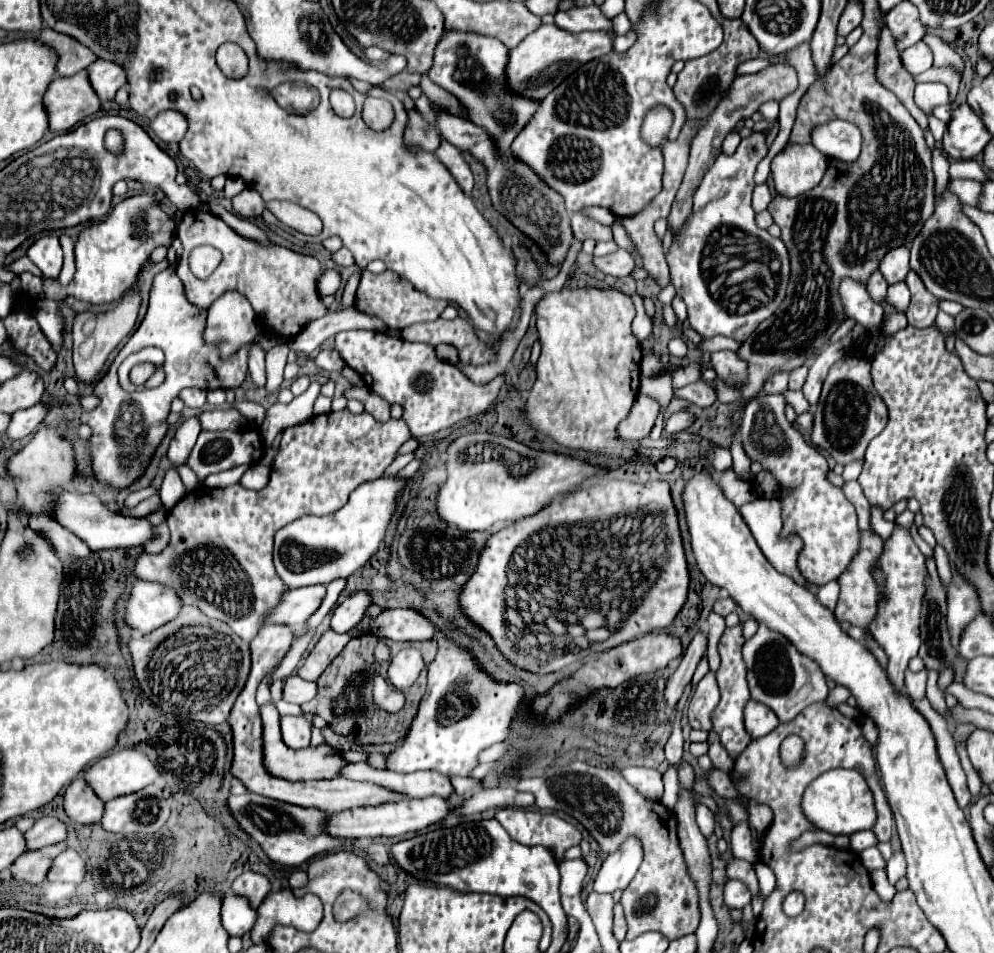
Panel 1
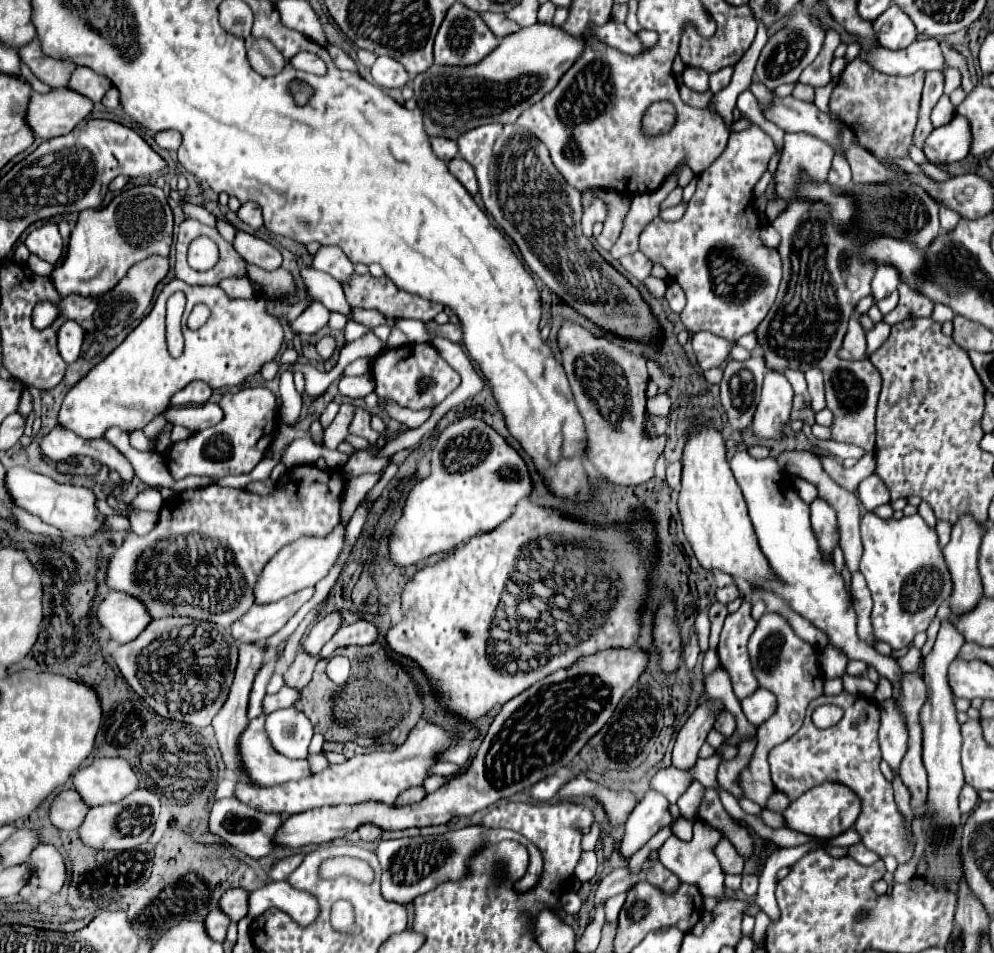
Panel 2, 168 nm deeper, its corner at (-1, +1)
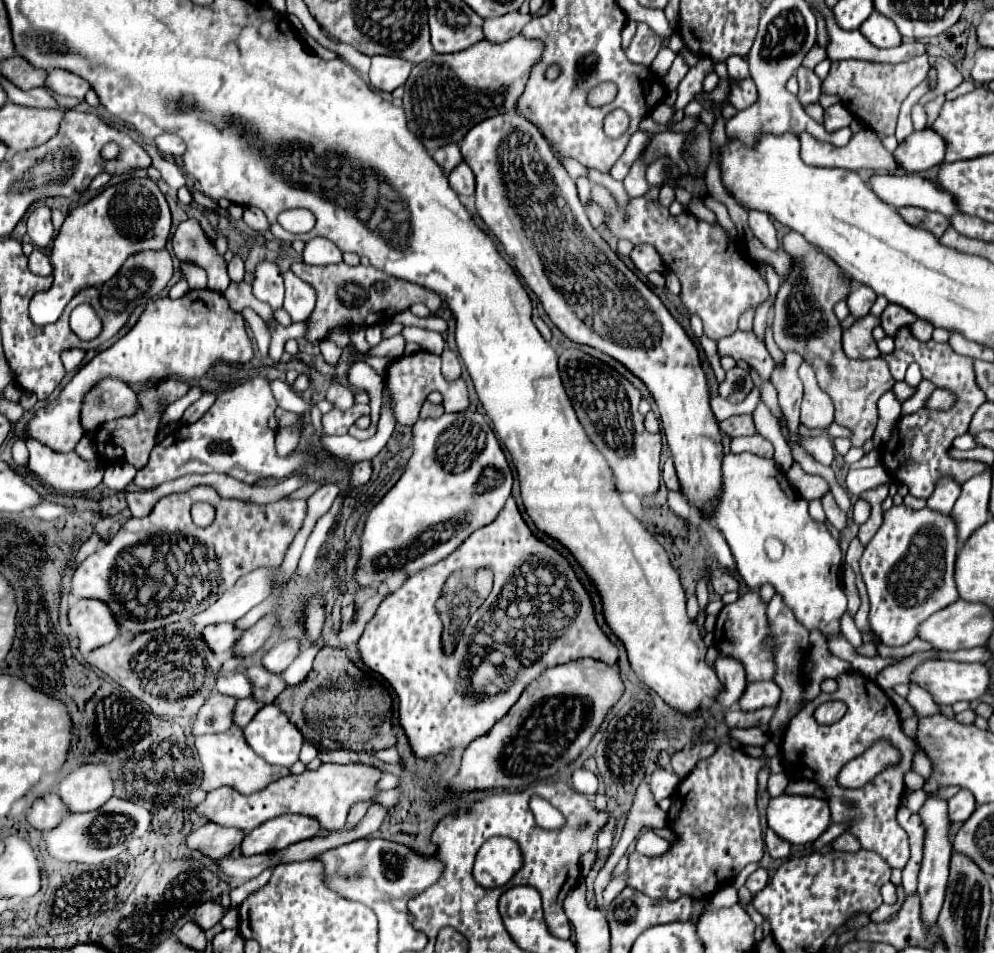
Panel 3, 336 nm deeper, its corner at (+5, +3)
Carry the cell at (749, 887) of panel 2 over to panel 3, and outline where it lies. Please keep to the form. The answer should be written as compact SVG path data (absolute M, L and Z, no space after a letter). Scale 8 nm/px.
M758 868L758 870L756 870L754 874L750 874L750 878L746 880L746 886L748 886L748 890L750 890L752 894L764 890L766 884L768 884L768 872L766 872L764 868Z

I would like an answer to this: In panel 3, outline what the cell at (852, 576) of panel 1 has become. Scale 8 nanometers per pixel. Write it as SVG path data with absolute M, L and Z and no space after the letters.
M826 494L826 496L822 498L822 506L824 506L826 518L834 524L834 528L844 530L844 526L846 526L846 512L842 512L842 510L838 508L838 504L836 504L836 500L834 500L832 494Z

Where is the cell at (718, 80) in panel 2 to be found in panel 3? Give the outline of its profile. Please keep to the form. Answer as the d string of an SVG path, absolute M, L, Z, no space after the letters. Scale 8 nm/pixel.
M702 58L694 68L688 70L686 78L678 86L678 100L674 104L674 112L682 110L696 94L702 92L702 80L710 70L712 70L712 62L708 58Z

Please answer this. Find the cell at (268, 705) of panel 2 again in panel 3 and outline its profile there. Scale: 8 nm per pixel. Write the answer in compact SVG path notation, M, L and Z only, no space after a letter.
M242 698L236 702L234 714L232 714L232 724L238 728L246 728L248 722L254 718L254 714L260 710L262 706L258 706L258 702L254 702L254 698Z

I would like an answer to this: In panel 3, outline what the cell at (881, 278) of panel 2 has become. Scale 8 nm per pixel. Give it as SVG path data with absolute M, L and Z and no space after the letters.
M856 286L856 288L848 294L846 302L848 302L850 314L854 316L854 320L860 320L860 318L864 318L864 316L870 312L870 308L872 308L872 304L874 304L874 298L876 298L874 290L870 290L870 288L866 288L866 286Z

